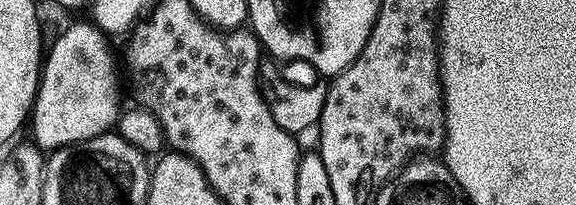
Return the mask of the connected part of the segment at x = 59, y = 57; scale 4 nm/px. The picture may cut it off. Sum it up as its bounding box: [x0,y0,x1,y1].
[29,23,121,153]

